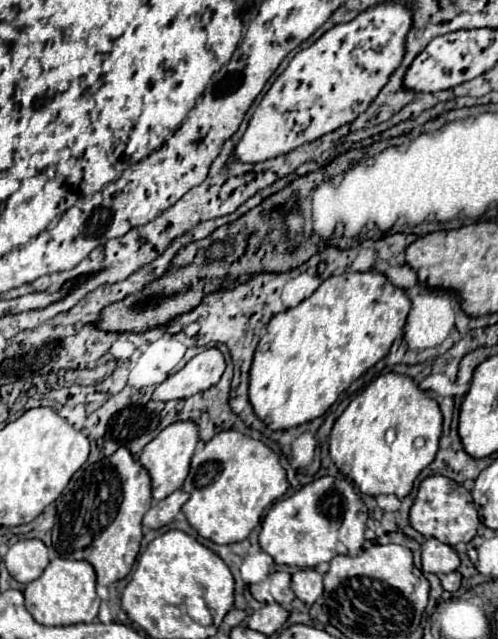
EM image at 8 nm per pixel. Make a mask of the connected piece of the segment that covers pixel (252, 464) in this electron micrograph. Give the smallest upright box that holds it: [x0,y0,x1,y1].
[183,431,287,545]

